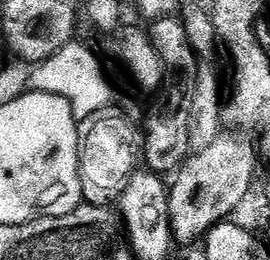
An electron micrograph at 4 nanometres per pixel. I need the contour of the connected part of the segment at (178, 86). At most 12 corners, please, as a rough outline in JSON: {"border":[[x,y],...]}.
{"border":[[179,17],[153,21],[164,65],[142,126],[142,158],[161,176],[189,157],[196,49]]}

